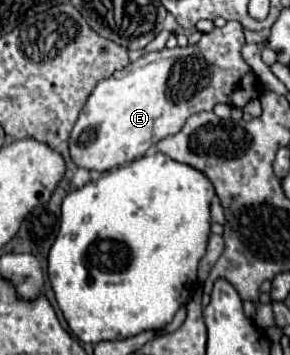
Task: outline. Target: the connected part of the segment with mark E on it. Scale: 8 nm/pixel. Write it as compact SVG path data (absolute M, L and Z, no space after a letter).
M228 22L224 28L214 28L212 32L202 34L202 40L196 46L186 48L164 48L160 52L150 52L140 56L136 62L128 64L124 70L114 72L110 78L98 82L92 90L84 108L70 132L70 158L78 168L104 172L116 168L124 162L132 162L146 154L148 148L158 144L162 138L180 132L186 118L202 112L212 110L214 104L224 102L232 108L242 108L246 102L256 98L258 84L254 70L242 60L240 48L244 44L244 34L240 22Z

